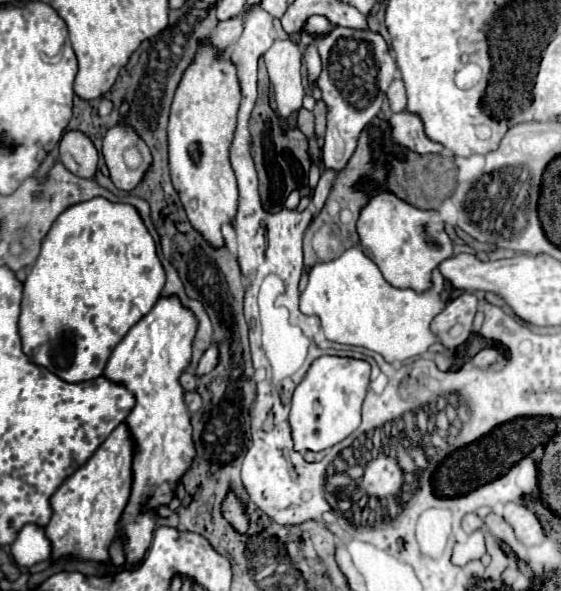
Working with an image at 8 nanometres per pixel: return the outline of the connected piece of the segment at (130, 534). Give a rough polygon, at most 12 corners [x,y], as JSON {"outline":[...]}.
{"outline":[[159,298],[103,372],[135,396],[125,562],[143,562],[155,508],[193,464],[179,376],[195,316]]}

